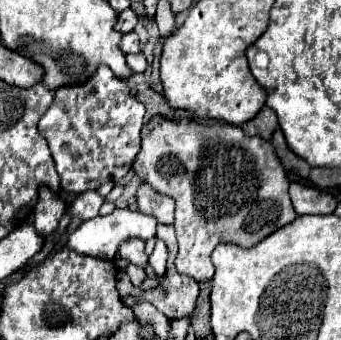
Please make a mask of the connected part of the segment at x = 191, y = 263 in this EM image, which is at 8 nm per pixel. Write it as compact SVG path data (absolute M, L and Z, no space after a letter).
M154 117L142 129L142 151L138 153L132 169L152 189L170 195L176 201L176 269L196 281L210 281L214 277L210 253L220 241L254 247L258 241L266 239L270 233L296 219L288 197L288 177L274 153L274 147L270 141L258 135L246 137L244 131L236 125L200 125L192 123L190 119L168 121Z

